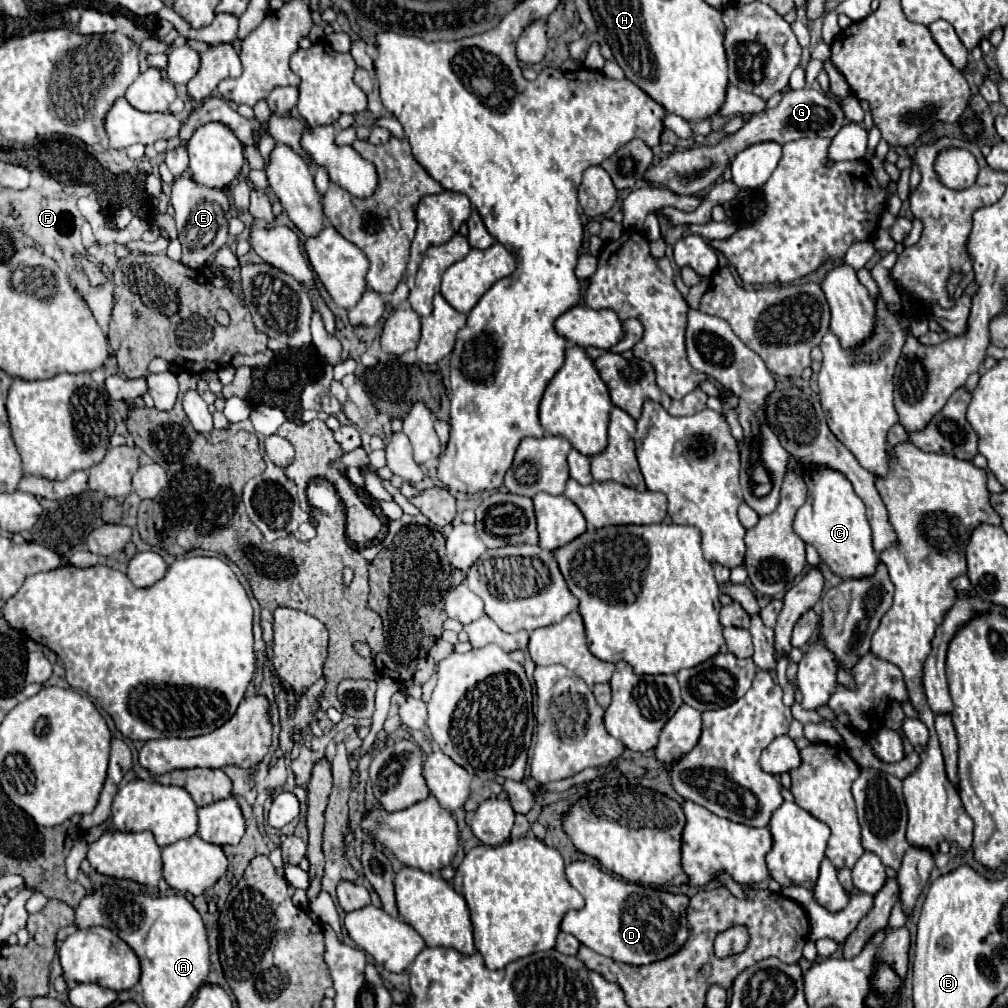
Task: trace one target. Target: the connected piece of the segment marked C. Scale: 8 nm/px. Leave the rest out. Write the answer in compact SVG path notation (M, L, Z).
M798 462L794 472L806 482L808 498L800 506L794 518L794 532L808 544L812 544L822 562L830 566L842 578L862 578L870 576L876 570L878 558L872 550L870 524L866 520L864 502L856 496L850 480L828 466L812 466Z

